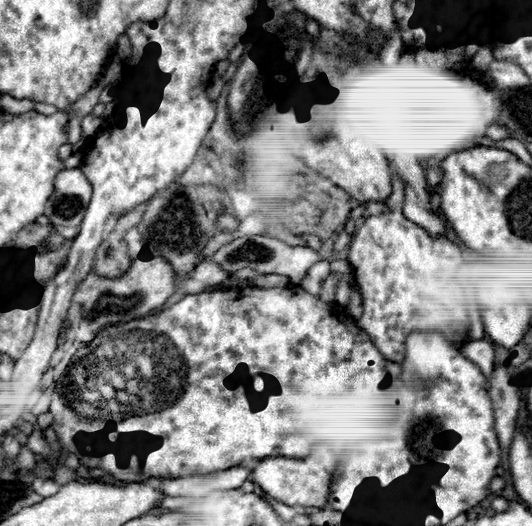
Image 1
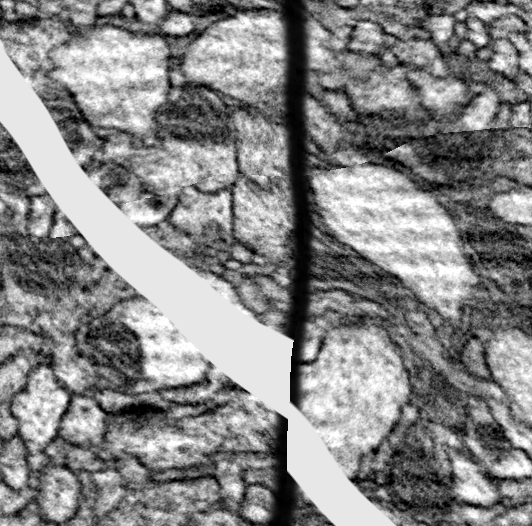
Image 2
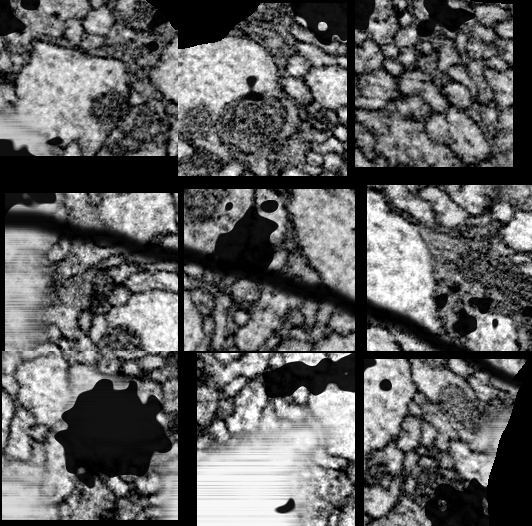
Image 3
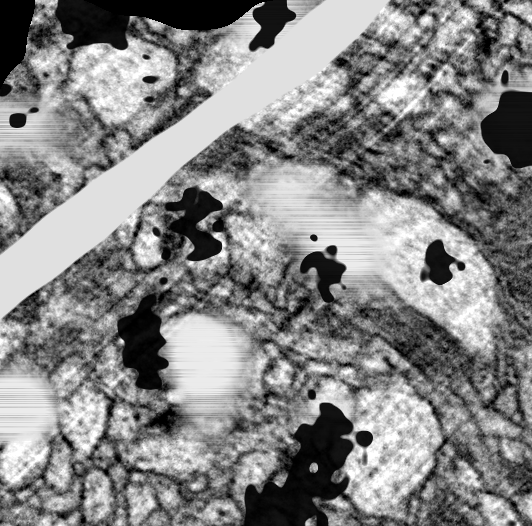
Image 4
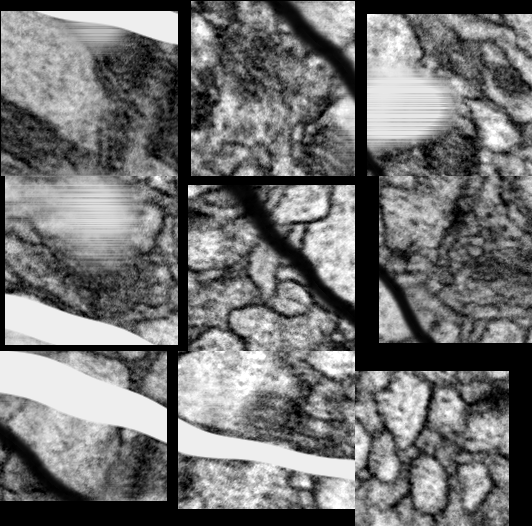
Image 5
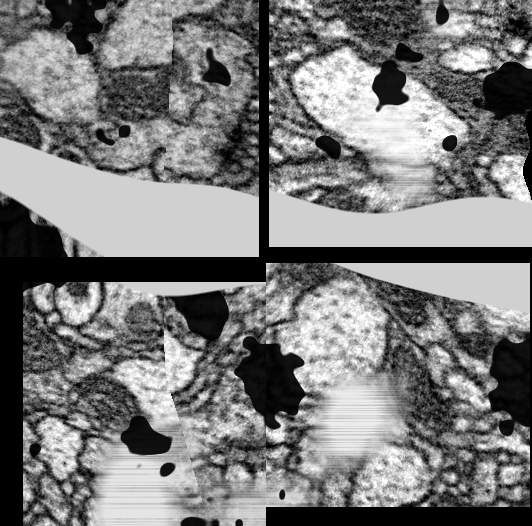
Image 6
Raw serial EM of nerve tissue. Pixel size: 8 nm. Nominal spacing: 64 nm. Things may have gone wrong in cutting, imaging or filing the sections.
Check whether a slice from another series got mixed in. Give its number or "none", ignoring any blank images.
1

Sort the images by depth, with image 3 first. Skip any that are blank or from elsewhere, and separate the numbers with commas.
3, 4, 5, 2, 6

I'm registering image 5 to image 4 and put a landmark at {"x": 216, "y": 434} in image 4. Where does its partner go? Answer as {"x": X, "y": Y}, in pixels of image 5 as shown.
{"x": 230, "y": 221}

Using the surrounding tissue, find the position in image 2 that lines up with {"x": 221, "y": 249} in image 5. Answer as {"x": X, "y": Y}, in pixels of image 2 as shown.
{"x": 181, "y": 446}

